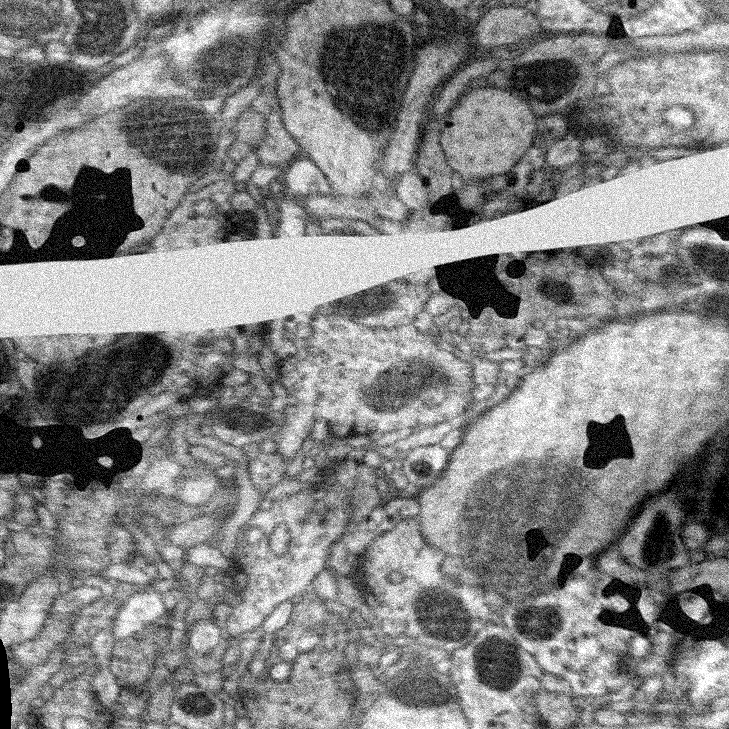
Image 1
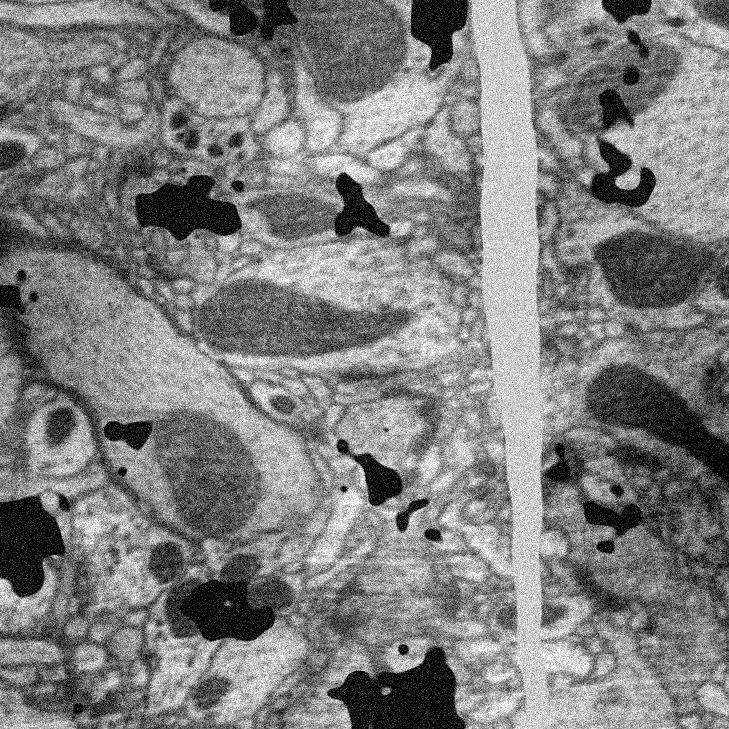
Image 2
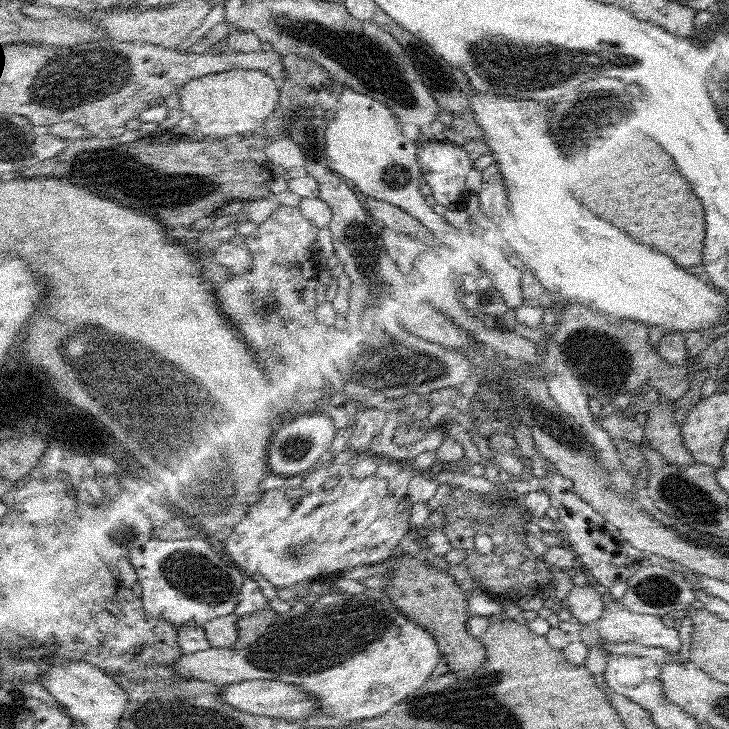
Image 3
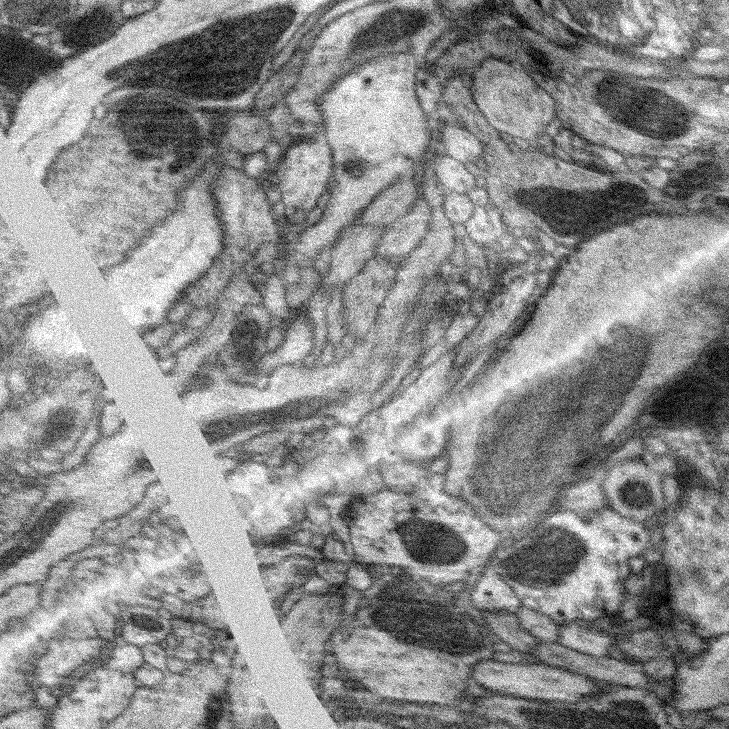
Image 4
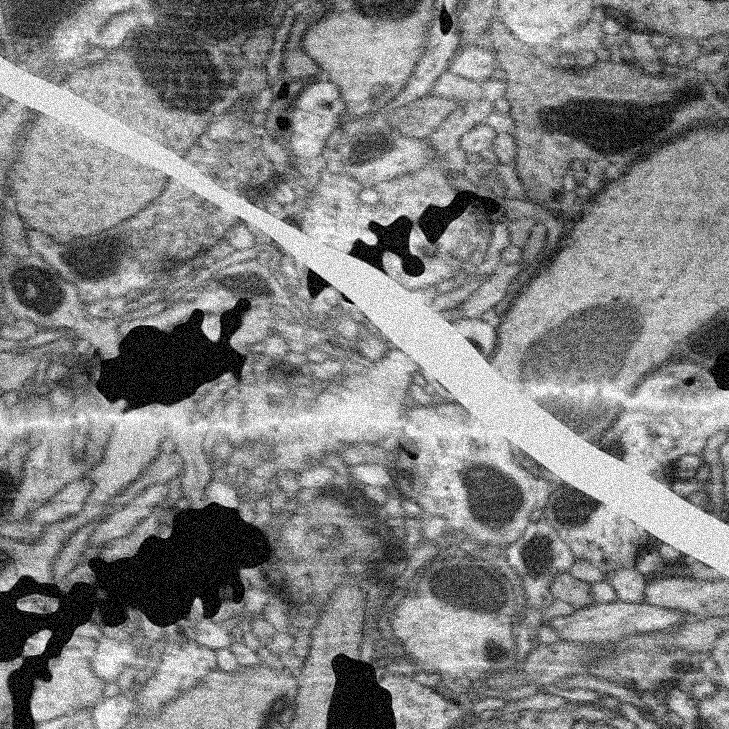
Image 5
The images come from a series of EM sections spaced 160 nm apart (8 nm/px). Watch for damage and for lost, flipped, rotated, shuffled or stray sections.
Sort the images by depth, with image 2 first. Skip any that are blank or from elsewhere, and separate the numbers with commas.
2, 1, 5, 4, 3

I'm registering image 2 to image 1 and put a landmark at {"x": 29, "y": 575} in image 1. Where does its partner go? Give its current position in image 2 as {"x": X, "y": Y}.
{"x": 719, "y": 462}

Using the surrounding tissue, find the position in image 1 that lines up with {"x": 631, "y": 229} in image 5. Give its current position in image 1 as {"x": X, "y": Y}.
{"x": 595, "y": 375}

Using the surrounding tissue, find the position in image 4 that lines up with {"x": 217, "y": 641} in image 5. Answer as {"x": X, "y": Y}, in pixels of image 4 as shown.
{"x": 144, "y": 661}

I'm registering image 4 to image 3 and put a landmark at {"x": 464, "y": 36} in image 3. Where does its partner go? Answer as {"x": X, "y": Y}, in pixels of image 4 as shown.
{"x": 269, "y": 23}

